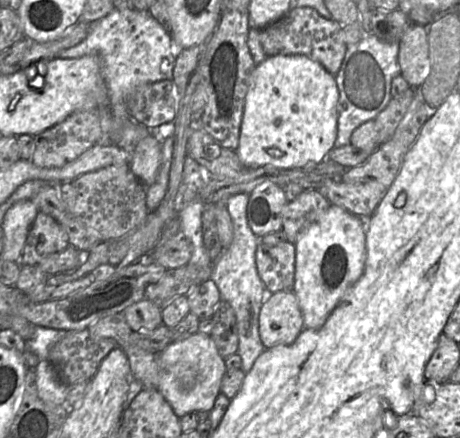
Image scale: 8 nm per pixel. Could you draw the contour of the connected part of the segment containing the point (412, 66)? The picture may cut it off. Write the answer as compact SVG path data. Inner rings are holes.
M411 23L399 41L401 75L413 88L420 88L430 73L427 29Z

